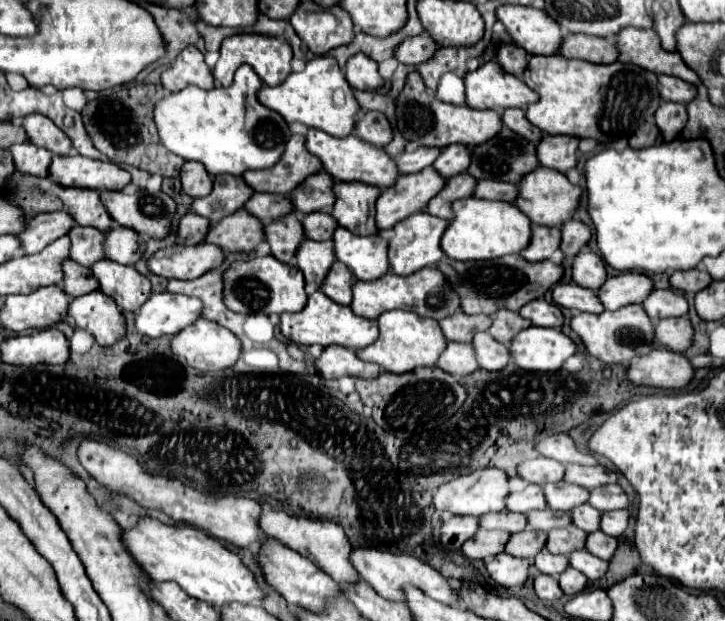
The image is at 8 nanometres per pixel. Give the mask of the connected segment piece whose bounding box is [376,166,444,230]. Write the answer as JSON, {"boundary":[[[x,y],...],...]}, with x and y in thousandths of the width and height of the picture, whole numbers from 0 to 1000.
{"boundary":[[[596,267],[574,280],[552,283],[549,293],[530,303],[519,322],[519,367],[521,370],[541,367],[546,357],[560,351],[563,345],[585,338],[590,322],[607,309],[607,300],[612,300],[612,287],[601,280]]]}

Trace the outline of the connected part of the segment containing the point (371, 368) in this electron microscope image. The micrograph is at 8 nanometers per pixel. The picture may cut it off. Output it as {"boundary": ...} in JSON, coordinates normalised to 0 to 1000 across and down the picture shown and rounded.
{"boundary":[[[450,557],[441,576],[436,580],[436,596],[441,599],[444,609],[469,609],[474,602],[491,609],[519,609],[524,589],[491,576],[488,564],[483,560]]]}

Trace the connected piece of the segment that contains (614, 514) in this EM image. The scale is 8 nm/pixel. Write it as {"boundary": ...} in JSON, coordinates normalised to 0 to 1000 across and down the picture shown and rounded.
{"boundary":[[[841,821],[841,824],[830,828],[828,853],[833,860],[852,866],[863,853],[863,847],[866,847],[866,824],[863,821]]]}

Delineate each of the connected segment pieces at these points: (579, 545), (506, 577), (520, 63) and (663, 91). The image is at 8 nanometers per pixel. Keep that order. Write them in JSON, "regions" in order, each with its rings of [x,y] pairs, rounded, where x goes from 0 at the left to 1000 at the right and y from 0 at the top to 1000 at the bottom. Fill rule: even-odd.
{"regions":[[[[789,844],[781,850],[764,850],[756,857],[753,886],[761,892],[783,895],[786,886],[803,886],[806,882],[806,866],[808,866],[808,857],[789,847]]],[[[692,889],[670,905],[670,921],[681,940],[706,947],[706,944],[720,944],[726,937],[728,908],[731,905],[726,899],[712,899]]],[[[692,71],[684,81],[681,100],[687,100],[695,113],[701,113],[701,119],[709,119],[717,126],[726,106],[726,81],[717,81],[717,74],[712,71]]],[[[910,119],[908,132],[910,132],[910,158],[919,161],[919,164],[949,167],[960,155],[960,138],[943,132],[943,129],[932,126],[932,122]]]]}

